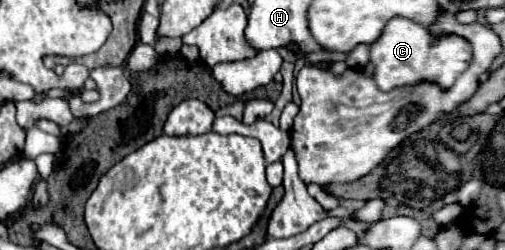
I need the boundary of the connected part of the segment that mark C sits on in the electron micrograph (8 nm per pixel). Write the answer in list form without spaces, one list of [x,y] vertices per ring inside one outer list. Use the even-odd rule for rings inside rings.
[[[393,17],[381,37],[371,45],[371,63],[375,67],[375,83],[381,91],[397,87],[413,87],[417,83],[437,83],[441,89],[453,87],[455,79],[469,67],[473,59],[471,43],[453,33],[433,35],[427,27],[405,17]]]

